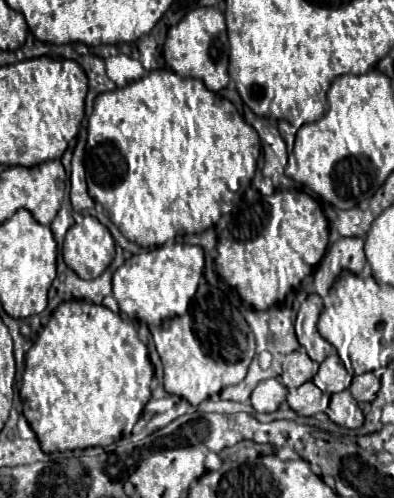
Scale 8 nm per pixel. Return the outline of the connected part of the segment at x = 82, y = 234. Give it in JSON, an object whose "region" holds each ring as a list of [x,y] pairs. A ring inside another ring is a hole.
{"region":[[[85,216],[73,224],[65,236],[63,260],[83,280],[93,280],[105,272],[115,258],[115,240],[97,218]]]}

